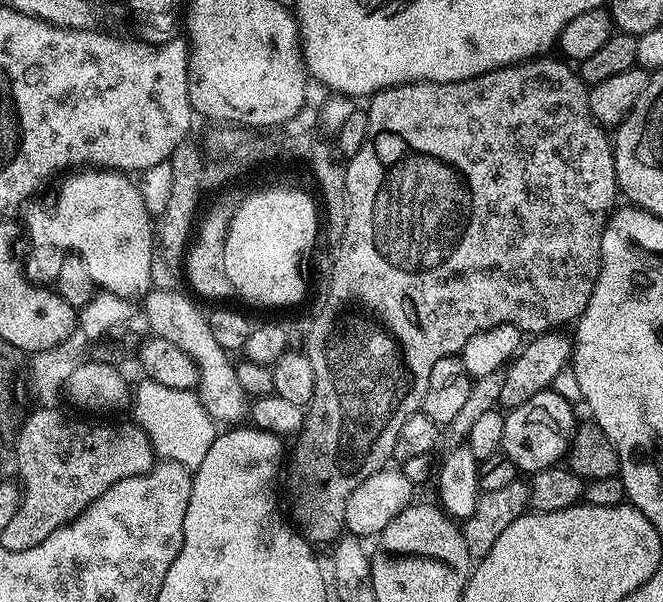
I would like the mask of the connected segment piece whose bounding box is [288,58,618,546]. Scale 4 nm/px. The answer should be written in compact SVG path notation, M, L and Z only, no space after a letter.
M533 58L533 59L530 59L530 60L521 60L521 61L520 61L520 63L518 63L518 64L510 64L510 65L508 65L508 67L507 67L507 68L495 68L495 70L493 70L493 71L492 71L492 72L487 72L487 73L486 73L486 74L478 74L478 75L477 75L477 76L475 76L475 77L474 77L474 78L470 78L470 79L469 79L469 80L459 80L459 81L458 81L458 82L442 82L442 83L441 83L441 84L439 84L439 83L438 83L438 82L426 82L426 81L425 81L425 80L423 80L423 81L422 81L422 82L418 82L418 83L417 83L417 84L395 84L395 86L394 86L394 87L393 87L393 88L384 88L384 89L383 89L383 90L381 90L381 92L377 92L377 93L375 93L375 95L373 95L373 96L372 96L372 97L371 97L371 99L369 99L369 100L368 100L368 101L367 101L367 104L368 104L368 103L369 103L369 104L368 104L368 105L366 105L366 111L367 111L367 113L368 113L368 125L367 125L367 126L366 126L366 140L365 140L365 141L364 141L364 142L362 142L362 146L361 146L361 147L360 147L360 149L359 149L359 150L357 150L357 151L356 151L356 152L355 152L355 153L354 153L354 154L353 154L353 156L351 156L351 157L350 157L350 159L349 159L349 160L348 160L348 161L347 161L347 164L346 164L346 167L345 167L345 194L346 194L346 195L347 195L347 196L348 196L348 217L347 217L347 218L346 218L346 224L345 224L345 230L344 230L344 233L343 233L343 234L342 234L342 236L341 236L341 238L340 238L340 240L339 240L339 243L338 243L338 245L337 245L337 246L336 246L336 247L335 247L335 250L334 250L334 251L336 251L336 254L335 254L335 256L334 256L334 260L333 260L333 262L332 262L332 268L331 268L331 270L330 270L330 278L329 278L329 280L328 280L328 282L327 282L327 284L326 284L326 290L325 290L325 292L324 292L324 294L323 294L323 295L322 295L322 294L320 294L320 295L318 295L318 296L317 296L317 298L316 298L316 299L314 299L314 300L313 300L313 302L312 302L312 306L311 306L311 308L310 308L310 312L309 312L309 314L308 314L308 316L307 316L307 317L306 317L306 318L305 318L305 320L304 320L304 324L303 324L303 326L302 326L302 338L303 338L303 340L304 340L304 344L302 344L302 350L303 350L303 351L304 351L304 352L305 352L305 353L306 353L306 354L307 354L307 357L308 357L308 358L309 358L309 359L310 359L310 364L311 364L311 365L312 365L312 367L313 367L313 369L314 369L314 389L313 389L313 393L312 393L312 395L311 395L311 400L310 400L310 402L309 402L309 403L308 403L308 405L307 405L307 406L306 406L306 407L305 407L305 414L304 414L304 420L303 420L303 426L302 426L302 427L301 427L301 428L300 428L300 431L299 431L299 432L298 432L298 433L297 433L297 436L296 436L296 439L298 439L298 440L297 440L297 442L296 442L296 446L295 446L295 448L294 448L294 452L293 452L293 454L292 454L292 451L291 451L291 454L290 454L290 460L291 460L291 456L292 456L292 464L291 464L291 466L290 466L290 474L289 474L289 476L288 476L288 490L289 490L289 492L290 492L290 508L291 508L291 510L292 510L292 516L291 516L291 512L290 512L290 518L291 518L291 521L292 521L292 522L293 522L293 525L294 525L294 526L295 526L295 527L296 527L296 528L297 528L297 529L298 529L298 530L299 530L299 532L300 532L300 534L301 534L301 536L303 536L303 537L304 537L304 539L305 539L305 540L307 540L307 542L309 542L309 543L310 543L310 544L312 544L312 545L314 545L314 546L319 546L319 544L326 544L326 543L328 543L328 542L329 542L329 544L330 544L330 543L333 543L333 542L334 542L334 541L336 541L336 540L338 540L338 539L339 539L339 538L340 538L340 536L342 536L342 535L343 535L343 532L344 532L344 531L345 531L345 526L344 526L344 524L345 524L345 514L346 514L346 505L347 505L347 499L349 499L349 498L350 498L350 495L351 495L351 494L353 494L353 492L354 492L354 490L356 490L356 489L357 489L357 488L358 488L358 486L360 486L360 485L361 485L361 484L362 484L362 482L364 482L364 481L365 481L365 480L366 480L366 478L370 478L370 476L371 476L371 474L374 474L374 473L378 473L378 472L380 472L380 471L381 471L381 469L383 469L383 468L384 468L384 467L387 467L387 466L388 466L388 465L389 465L389 464L390 464L390 463L391 463L391 460L392 460L392 459L393 459L393 452L394 452L394 445L395 445L395 443L396 443L396 442L397 442L397 440L398 440L398 433L399 433L399 431L401 431L401 430L402 430L402 427L403 427L403 423L405 423L405 422L406 422L406 419L407 419L407 418L410 418L410 417L412 417L412 416L413 416L413 414L414 414L414 413L415 413L415 412L417 412L417 410L418 410L418 409L419 409L419 408L420 408L420 407L421 407L421 405L423 405L423 403L424 403L424 400L425 400L425 396L426 396L426 391L427 391L427 387L428 387L428 385L429 385L429 382L430 382L430 370L434 370L434 365L436 365L436 363L438 363L438 362L442 362L442 358L446 358L446 357L447 357L447 356L455 356L455 357L459 357L459 355L460 355L460 352L461 352L461 351L462 351L462 350L463 350L463 348L464 348L464 347L465 347L465 346L466 346L466 342L470 342L470 338L474 338L474 334L478 334L478 333L479 333L479 332L482 332L482 331L484 331L484 330L490 330L490 329L491 329L491 328L494 328L494 327L496 327L496 326L502 326L502 325L503 325L503 324L509 324L509 325L510 325L510 326L514 326L514 327L515 327L515 328L519 328L519 329L520 329L520 331L521 331L521 333L524 333L524 334L528 334L528 332L530 332L530 333L529 333L529 334L539 334L539 333L546 333L546 332L551 332L551 331L553 331L553 330L560 330L560 329L563 329L563 328L564 328L564 326L563 326L563 324L568 324L568 323L569 323L569 324L568 324L568 325L571 325L571 324L572 324L572 323L573 323L573 322L575 322L575 321L577 321L577 320L579 320L579 319L580 319L580 315L581 315L581 314L583 314L583 313L584 313L584 311L585 311L585 310L586 310L586 306L587 306L587 305L588 305L588 303L589 303L589 302L590 302L590 296L591 296L591 295L592 295L592 294L594 294L594 286L595 286L595 285L596 285L596 283L597 283L597 282L598 282L598 278L599 278L599 277L600 277L600 255L601 255L601 254L602 254L602 252L603 252L603 238L604 238L604 235L605 235L605 229L606 229L606 228L608 228L608 226L609 226L609 221L610 221L610 217L611 217L611 216L612 216L612 215L613 215L613 212L614 212L614 209L615 209L615 208L616 208L616 207L617 207L617 205L615 205L615 204L616 204L616 196L617 196L617 197L618 197L618 185L617 185L617 183L616 183L616 153L615 153L615 151L614 151L614 144L613 144L613 141L612 141L612 140L611 140L611 139L610 139L610 136L609 136L609 133L608 133L608 132L607 132L607 131L605 131L605 129L603 129L603 128L601 128L601 127L600 127L600 124L599 124L599 123L598 123L598 121L597 121L597 120L596 120L596 119L595 119L595 118L594 118L594 114L590 114L590 98L589 98L589 97L588 97L588 90L589 90L589 85L587 85L587 84L585 84L585 83L584 83L584 81L583 81L583 80L581 80L581 79L580 79L580 73L579 73L579 71L577 71L577 69L576 69L576 68L575 68L575 67L573 67L573 65L572 65L572 64L571 64L571 63L568 63L568 62L565 62L565 61L564 61L564 60L563 60L563 59L560 59L560 58L555 58L555 59L556 59L556 60L544 60L544 59L548 59L548 58Z

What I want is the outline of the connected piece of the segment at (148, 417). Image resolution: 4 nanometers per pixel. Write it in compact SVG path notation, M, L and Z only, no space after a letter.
M142 380L133 391L133 419L140 425L152 444L153 453L167 463L182 464L184 468L195 470L206 458L206 453L216 440L218 428L193 391L176 391L161 383Z

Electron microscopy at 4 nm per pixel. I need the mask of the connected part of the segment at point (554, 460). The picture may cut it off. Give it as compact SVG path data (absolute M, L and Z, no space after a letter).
M547 390L534 395L528 402L511 409L505 415L502 430L503 451L521 472L535 474L559 465L568 455L572 433L578 427L578 419L572 413L573 401L562 399L554 391Z

